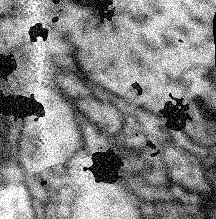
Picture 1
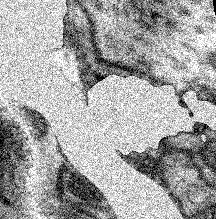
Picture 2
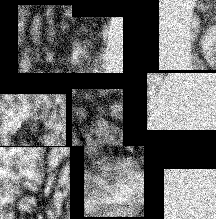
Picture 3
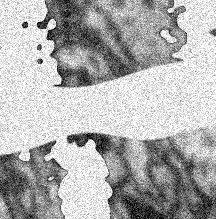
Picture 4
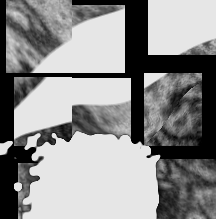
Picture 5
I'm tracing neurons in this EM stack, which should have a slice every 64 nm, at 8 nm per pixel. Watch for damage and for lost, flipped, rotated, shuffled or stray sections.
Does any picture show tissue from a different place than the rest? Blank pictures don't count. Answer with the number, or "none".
3

